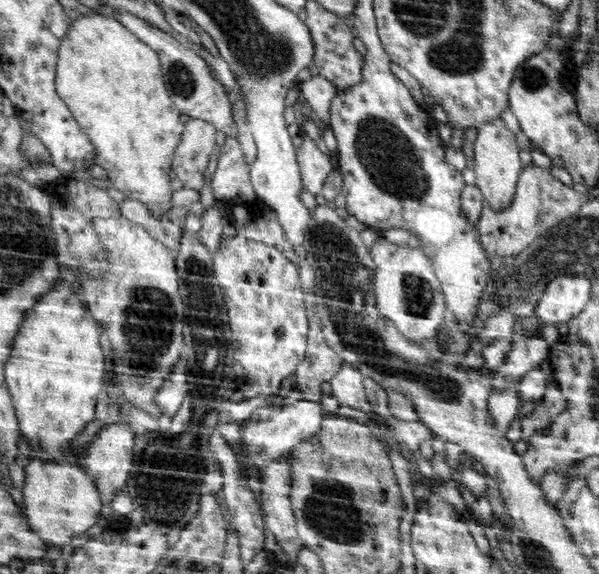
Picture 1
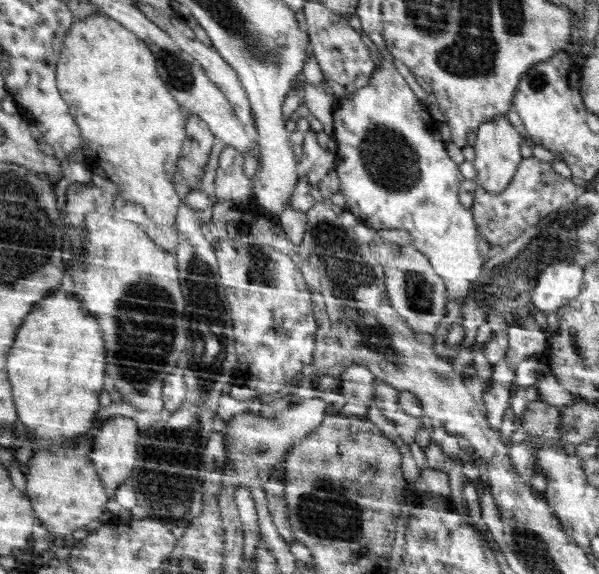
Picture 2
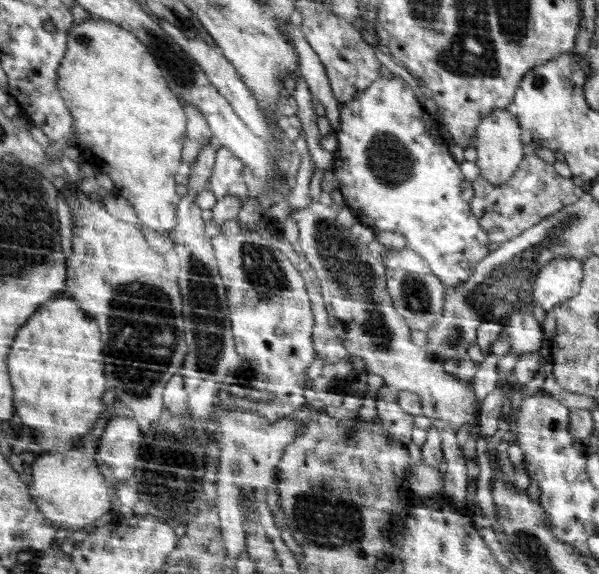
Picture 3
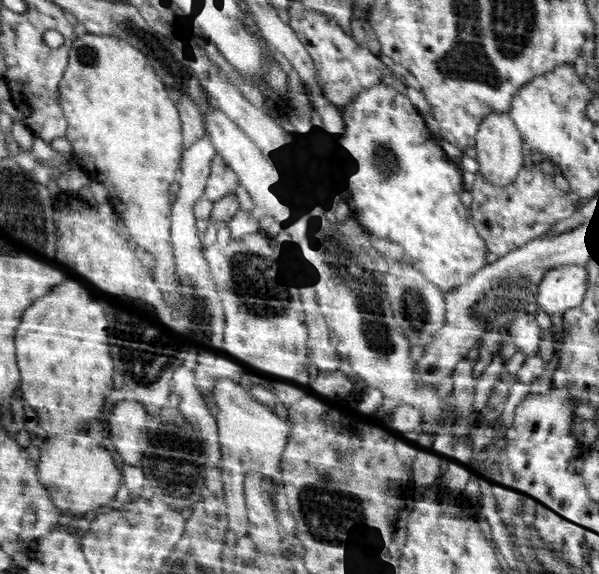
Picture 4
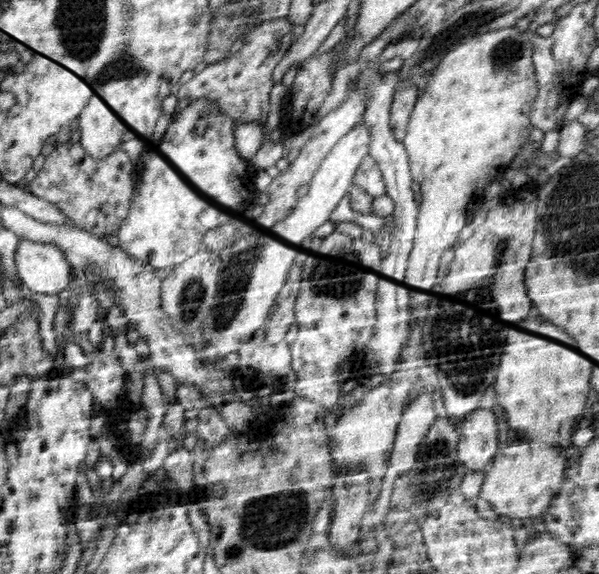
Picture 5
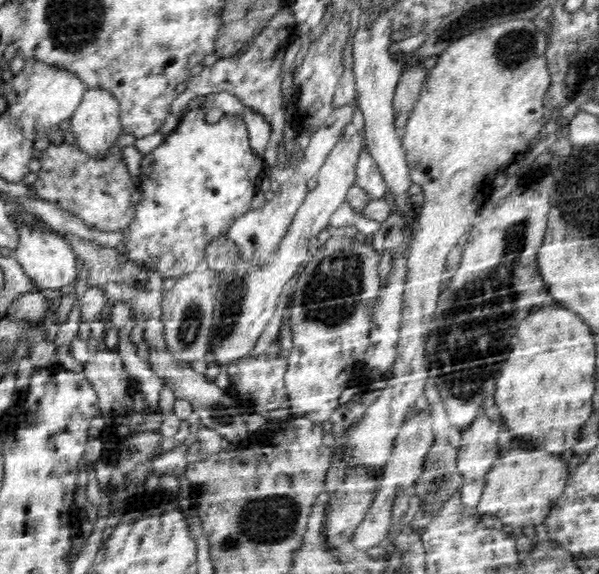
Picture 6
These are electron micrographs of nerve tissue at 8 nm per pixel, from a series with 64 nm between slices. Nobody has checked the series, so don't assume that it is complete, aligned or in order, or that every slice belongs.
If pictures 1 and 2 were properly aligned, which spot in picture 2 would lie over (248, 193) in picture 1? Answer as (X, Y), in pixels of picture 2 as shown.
(251, 198)

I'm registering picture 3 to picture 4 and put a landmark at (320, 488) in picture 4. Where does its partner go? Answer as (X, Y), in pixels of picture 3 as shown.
(313, 496)

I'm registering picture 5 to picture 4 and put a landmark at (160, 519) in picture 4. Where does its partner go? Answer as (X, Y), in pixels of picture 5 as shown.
(446, 528)

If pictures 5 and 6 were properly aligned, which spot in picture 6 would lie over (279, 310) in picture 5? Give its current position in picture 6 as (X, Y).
(272, 336)

